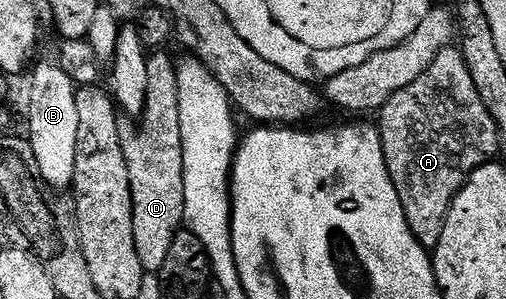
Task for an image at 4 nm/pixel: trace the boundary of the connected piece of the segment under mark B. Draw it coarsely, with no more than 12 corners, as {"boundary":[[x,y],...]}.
{"boundary":[[35,64],[27,134],[44,180],[72,187],[78,87]]}

